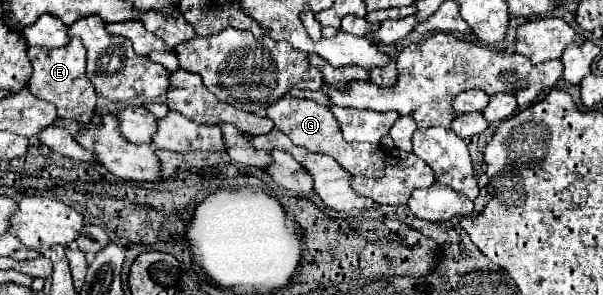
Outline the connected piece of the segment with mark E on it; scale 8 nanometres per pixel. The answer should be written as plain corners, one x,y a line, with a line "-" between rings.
72,39
66,47
60,49
46,49
46,47
30,47
28,59
32,63
32,77
30,77
30,93
42,101
50,101
58,109
58,117
62,119
76,119
78,123
86,125
96,107
96,91
86,77
86,55
84,45
80,39

